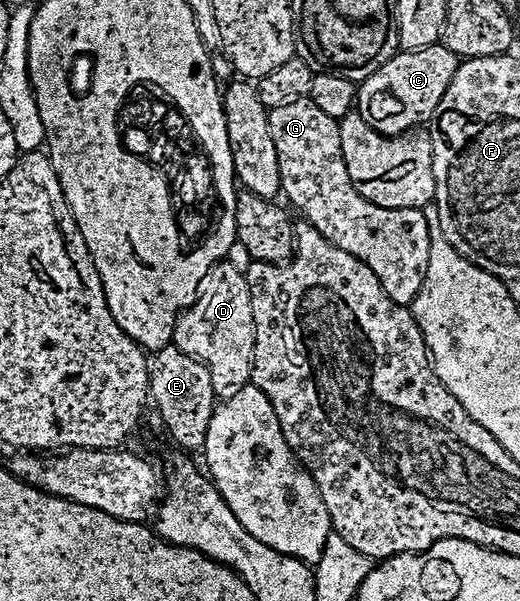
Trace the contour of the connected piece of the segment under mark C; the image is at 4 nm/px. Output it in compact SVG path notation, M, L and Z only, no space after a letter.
M442 42L416 52L396 51L395 55L389 58L389 62L382 64L377 71L369 74L366 80L358 85L357 111L361 114L361 118L365 118L367 125L380 132L382 136L399 136L402 132L410 132L411 129L420 127L434 117L437 102L441 102L460 63L460 57L455 56L453 50L449 50Z

